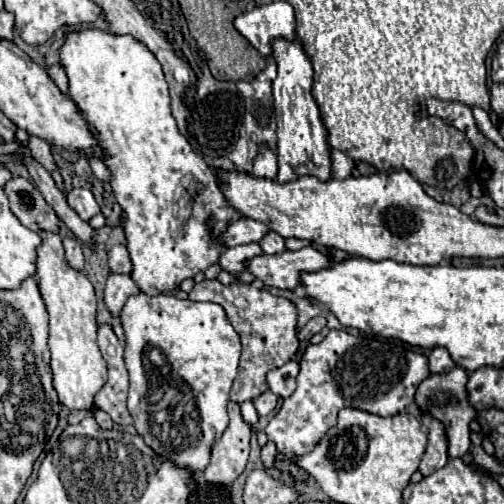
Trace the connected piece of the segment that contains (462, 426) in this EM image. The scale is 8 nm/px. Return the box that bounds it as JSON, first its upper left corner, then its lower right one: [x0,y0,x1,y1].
[416,366,476,458]

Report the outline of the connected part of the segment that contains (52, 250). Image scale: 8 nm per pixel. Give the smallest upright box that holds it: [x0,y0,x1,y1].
[36,232,106,410]

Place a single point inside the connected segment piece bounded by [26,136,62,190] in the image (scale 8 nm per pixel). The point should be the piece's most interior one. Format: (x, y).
(39, 149)

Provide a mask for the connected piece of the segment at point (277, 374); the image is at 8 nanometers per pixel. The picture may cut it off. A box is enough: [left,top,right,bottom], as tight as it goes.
[266,360,300,398]

